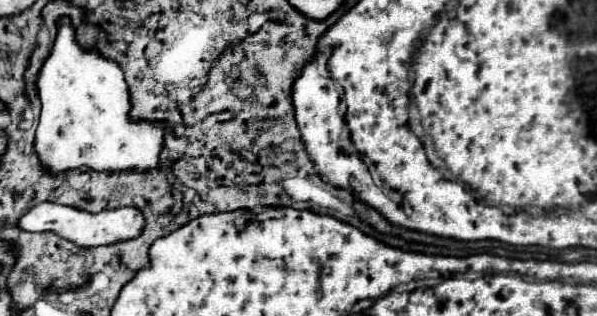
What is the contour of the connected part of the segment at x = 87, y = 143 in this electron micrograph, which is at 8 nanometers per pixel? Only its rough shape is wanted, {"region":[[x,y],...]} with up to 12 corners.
{"region":[[68,17],[36,79],[52,175],[158,171],[166,123],[130,119],[120,65]]}

